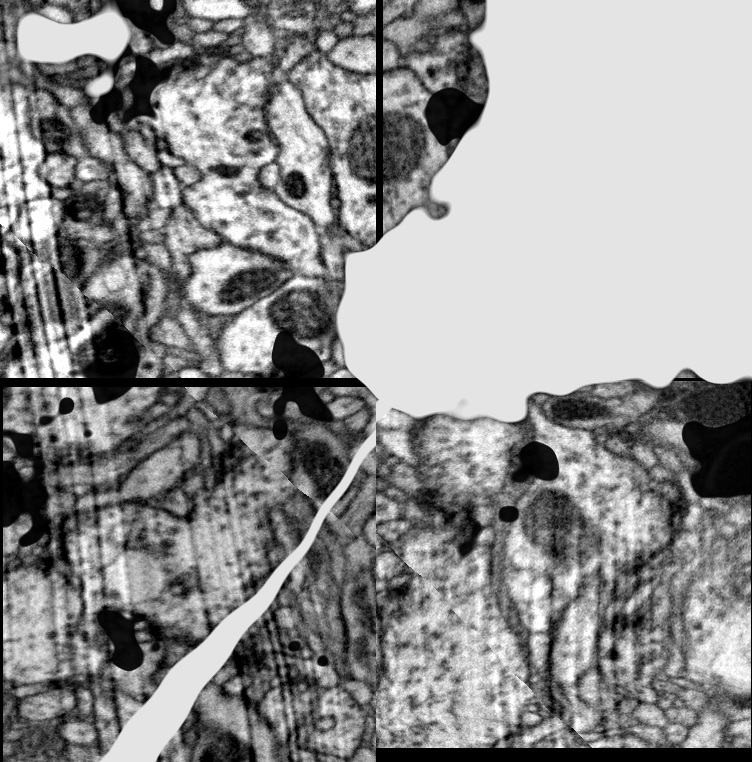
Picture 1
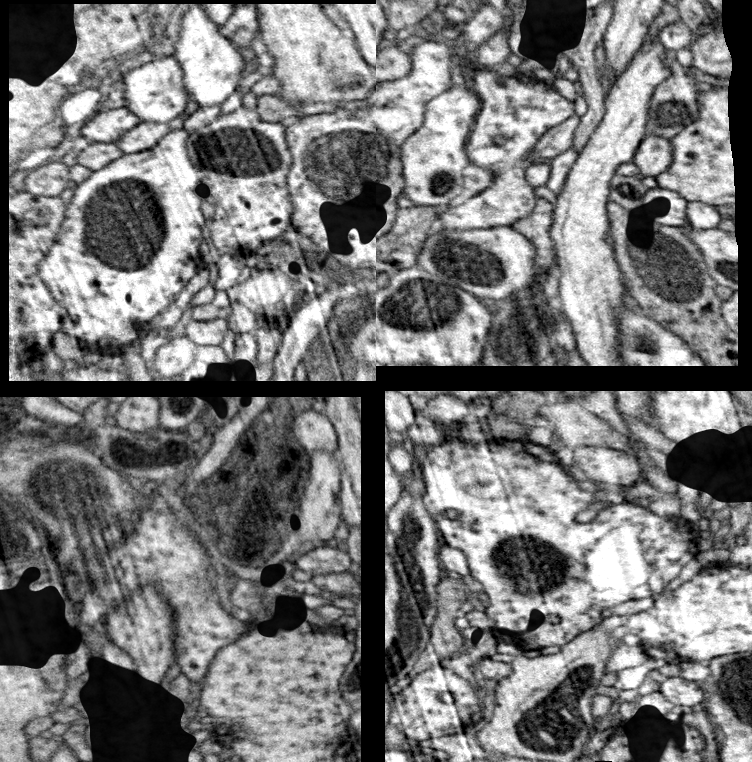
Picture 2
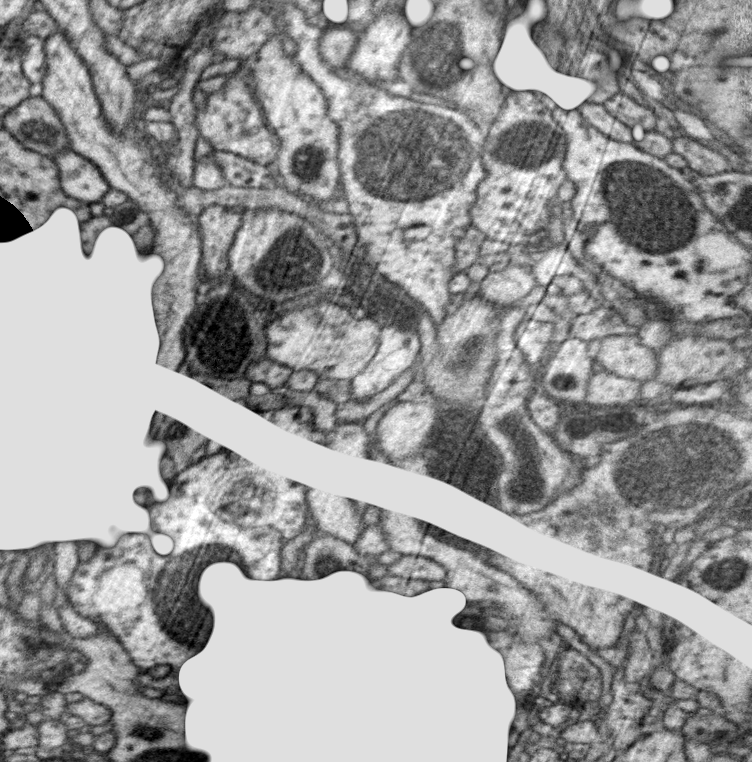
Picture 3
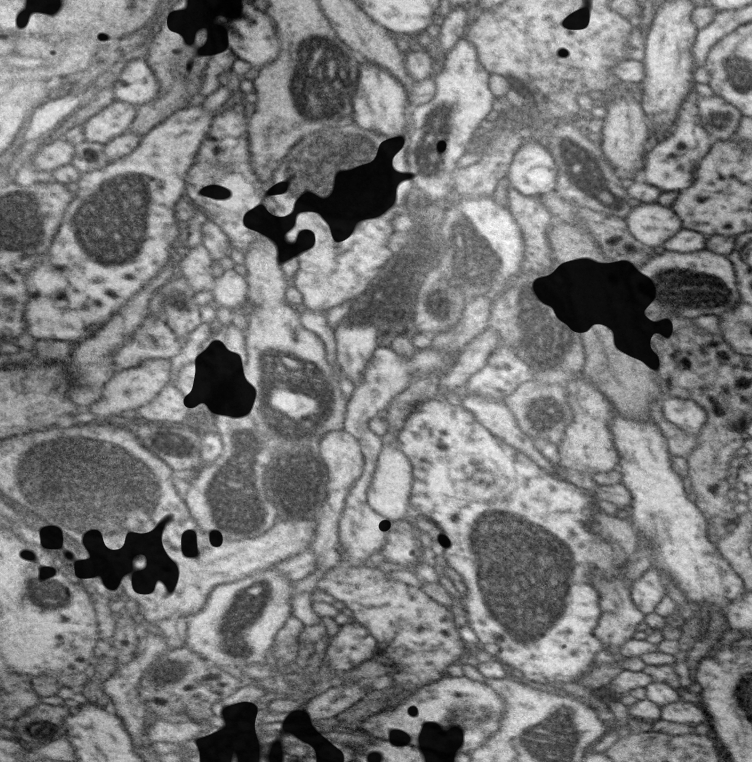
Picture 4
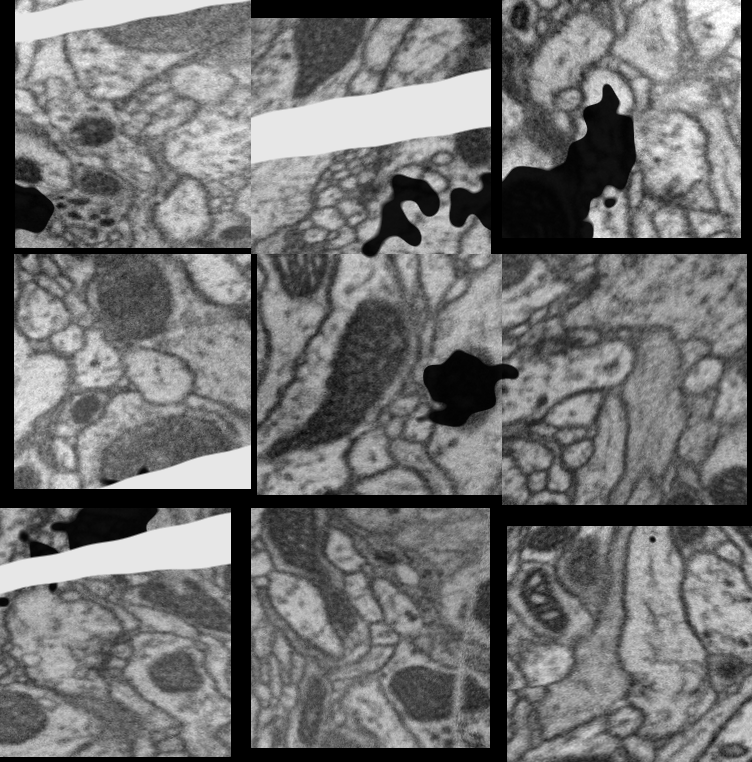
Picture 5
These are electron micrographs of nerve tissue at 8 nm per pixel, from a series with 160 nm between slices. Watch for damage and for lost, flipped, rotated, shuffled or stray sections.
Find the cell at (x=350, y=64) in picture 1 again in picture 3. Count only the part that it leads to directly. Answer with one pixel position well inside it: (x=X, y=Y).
(x=338, y=43)

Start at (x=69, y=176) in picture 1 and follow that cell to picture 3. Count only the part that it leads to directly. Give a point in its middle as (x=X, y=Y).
(x=81, y=180)

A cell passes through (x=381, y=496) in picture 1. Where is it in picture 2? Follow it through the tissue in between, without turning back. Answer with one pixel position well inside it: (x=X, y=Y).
(x=322, y=560)

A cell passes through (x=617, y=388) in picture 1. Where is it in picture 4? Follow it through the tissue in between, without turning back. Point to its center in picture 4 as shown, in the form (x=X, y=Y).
(x=169, y=406)

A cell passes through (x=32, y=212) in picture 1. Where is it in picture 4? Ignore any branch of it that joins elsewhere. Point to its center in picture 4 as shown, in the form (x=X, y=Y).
(x=651, y=225)

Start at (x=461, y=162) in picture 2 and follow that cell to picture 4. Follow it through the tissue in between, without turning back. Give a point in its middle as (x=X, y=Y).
(x=439, y=130)

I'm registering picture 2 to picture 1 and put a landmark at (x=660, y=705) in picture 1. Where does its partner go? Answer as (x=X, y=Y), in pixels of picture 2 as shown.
(x=66, y=736)

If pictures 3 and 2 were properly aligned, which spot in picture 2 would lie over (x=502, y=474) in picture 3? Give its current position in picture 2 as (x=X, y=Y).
(x=242, y=504)

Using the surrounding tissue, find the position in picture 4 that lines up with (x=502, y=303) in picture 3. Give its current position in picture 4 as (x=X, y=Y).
(x=256, y=322)

